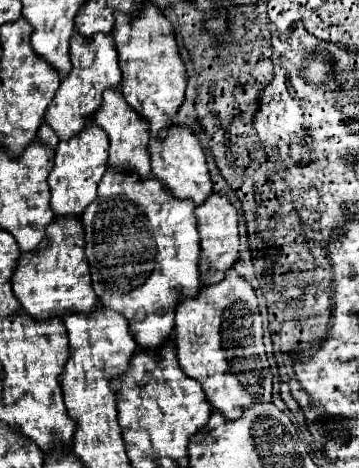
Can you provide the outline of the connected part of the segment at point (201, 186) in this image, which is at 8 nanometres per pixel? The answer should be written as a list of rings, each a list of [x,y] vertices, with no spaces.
[[[178,123],[170,125],[166,137],[152,137],[148,143],[150,159],[152,159],[152,175],[164,183],[164,187],[178,199],[192,199],[196,205],[202,205],[212,193],[212,181],[206,165],[206,157],[200,145],[200,139],[192,129],[182,127]]]

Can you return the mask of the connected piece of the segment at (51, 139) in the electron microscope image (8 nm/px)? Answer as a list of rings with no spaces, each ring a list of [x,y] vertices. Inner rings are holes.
[[[44,121],[42,123],[42,127],[40,127],[40,131],[38,131],[38,137],[42,139],[42,143],[48,143],[52,149],[58,145],[60,139],[56,137],[56,133],[50,129],[50,125]]]

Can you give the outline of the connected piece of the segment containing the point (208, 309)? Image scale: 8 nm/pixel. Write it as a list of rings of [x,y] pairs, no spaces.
[[[230,269],[220,283],[202,287],[194,297],[184,297],[180,293],[174,323],[174,341],[182,371],[202,385],[208,403],[224,417],[236,419],[242,415],[242,407],[252,405],[254,401],[272,401],[272,373],[262,343],[262,317],[258,311],[258,299],[250,283],[244,281],[236,271]]]

